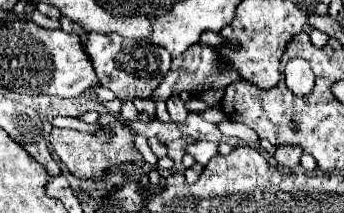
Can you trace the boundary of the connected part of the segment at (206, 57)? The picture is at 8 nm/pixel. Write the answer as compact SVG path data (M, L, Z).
M192 45L190 49L186 49L180 57L176 57L172 61L172 69L170 73L166 73L166 77L162 79L162 85L158 85L158 89L154 89L154 93L150 95L152 103L158 101L168 101L170 97L178 97L182 91L194 95L194 93L206 93L212 89L224 89L232 83L240 83L246 81L230 63L224 63L220 59L220 53L212 47L202 47L202 45Z

